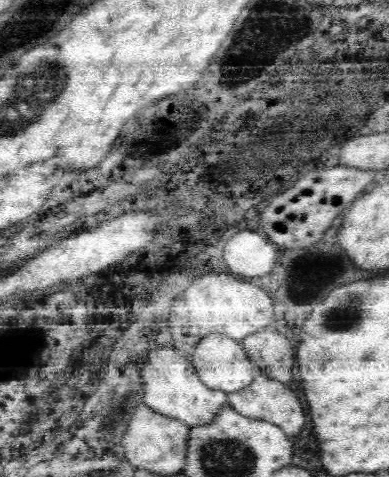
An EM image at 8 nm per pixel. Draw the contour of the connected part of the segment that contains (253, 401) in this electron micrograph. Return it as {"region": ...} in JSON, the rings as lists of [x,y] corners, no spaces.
{"region":[[[259,367],[255,368],[252,380],[248,385],[244,385],[235,391],[227,392],[226,396],[227,401],[240,414],[244,414],[250,418],[270,421],[278,425],[286,434],[296,434],[300,430],[300,426],[304,424],[304,412],[302,412],[302,408],[300,408],[294,392],[290,390],[290,386],[280,381],[280,379],[267,375]]]}

